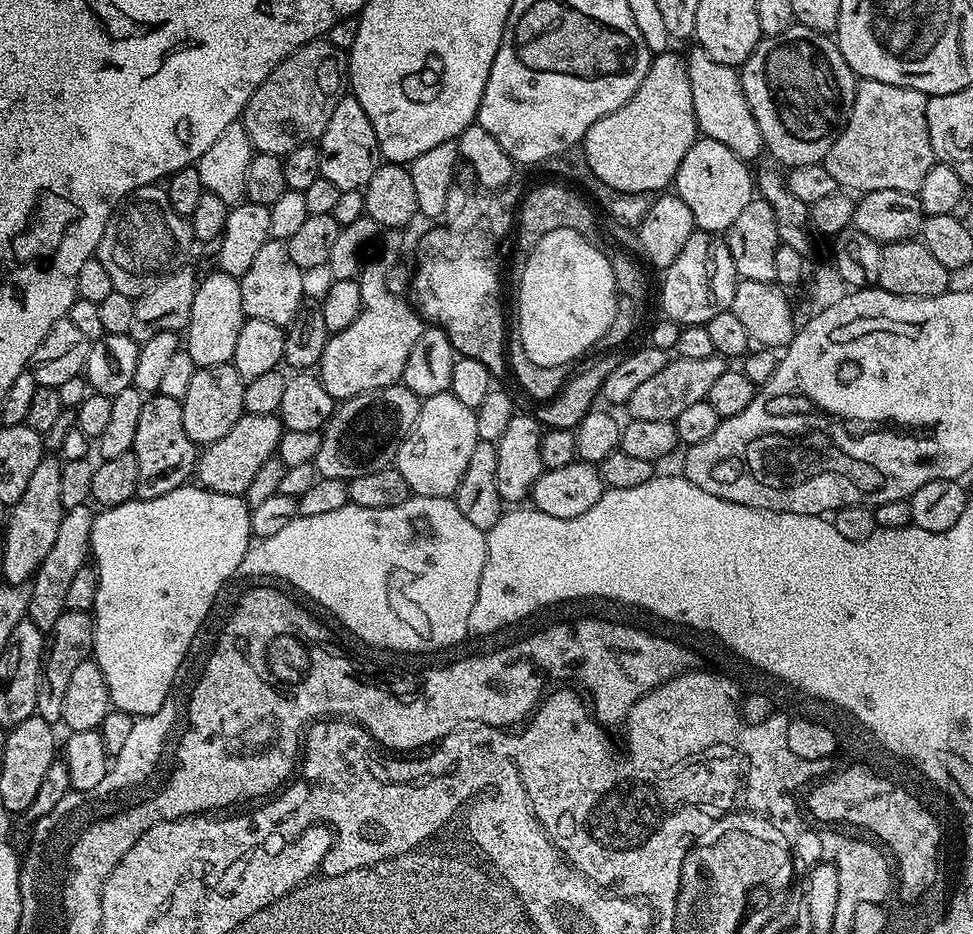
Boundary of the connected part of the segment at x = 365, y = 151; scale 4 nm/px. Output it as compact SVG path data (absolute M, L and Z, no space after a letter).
M351 94L341 96L338 106L334 106L334 114L330 114L330 122L326 122L326 130L320 136L318 147L322 158L321 177L334 182L341 193L363 189L382 164L374 126L370 126L370 118L366 118L362 102Z

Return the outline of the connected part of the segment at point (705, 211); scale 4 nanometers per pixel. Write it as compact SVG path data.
M697 138L690 146L690 150L686 150L686 158L682 158L676 171L674 192L675 195L682 198L682 202L686 202L686 206L690 206L690 214L699 231L717 234L727 233L734 218L738 218L738 214L742 214L742 210L746 210L746 206L754 198L754 176L751 171L748 173L748 168L749 165L740 160L734 154L734 150L726 150L726 146L722 146L722 142Z

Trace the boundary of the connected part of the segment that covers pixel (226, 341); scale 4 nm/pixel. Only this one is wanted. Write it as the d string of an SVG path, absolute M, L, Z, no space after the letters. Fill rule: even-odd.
M213 270L196 286L194 306L186 329L186 351L194 358L197 369L227 364L232 359L246 317L242 310L242 290L235 276Z

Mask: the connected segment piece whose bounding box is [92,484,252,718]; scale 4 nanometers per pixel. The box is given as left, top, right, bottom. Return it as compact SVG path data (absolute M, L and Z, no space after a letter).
M187 484L162 494L162 498L134 498L124 506L122 514L111 515L114 517L110 526L94 527L92 556L98 578L96 593L108 596L108 626L134 626L134 634L124 634L124 674L120 674L118 682L106 682L115 711L135 718L152 715L162 706L195 634L192 628L174 625L174 612L180 612L180 592L196 592L196 582L208 582L208 563L223 566L228 572L241 565L252 544L250 512L244 501L241 495L215 493L203 486Z

